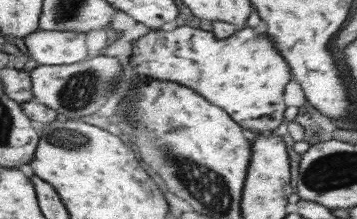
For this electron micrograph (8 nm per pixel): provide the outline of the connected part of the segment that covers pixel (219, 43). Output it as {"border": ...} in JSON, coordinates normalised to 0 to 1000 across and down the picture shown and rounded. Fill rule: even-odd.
{"border":[[[524,114],[493,123],[479,142],[415,128],[415,146],[370,205],[367,251],[359,260],[367,320],[403,352],[541,402],[594,475],[611,479],[611,493],[630,498],[692,598],[711,612],[759,603],[793,548],[801,484],[790,461],[790,420],[796,388],[815,361],[815,329],[790,256],[773,237],[756,174],[717,164],[711,142],[706,128],[678,123],[633,174],[613,174],[599,164],[597,142]]]}

